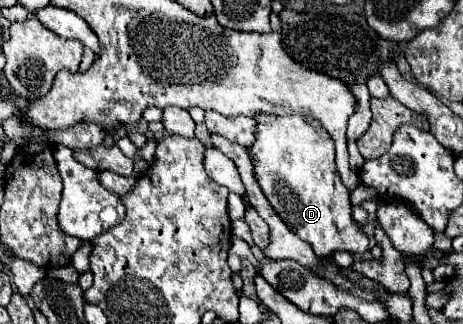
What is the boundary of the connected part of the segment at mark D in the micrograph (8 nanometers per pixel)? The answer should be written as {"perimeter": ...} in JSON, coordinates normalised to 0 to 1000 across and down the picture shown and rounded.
{"perimeter":[[[555,349],[551,361],[551,441],[538,454],[538,478],[546,491],[546,534],[568,583],[568,602],[594,645],[594,657],[611,676],[616,694],[629,701],[654,744],[663,744],[685,793],[711,793],[719,775],[793,775],[797,738],[784,713],[771,707],[758,670],[758,620],[754,583],[741,571],[737,540],[724,515],[724,466],[719,429],[711,410],[685,380],[685,367],[650,361],[650,355],[590,355],[590,349]]]}

